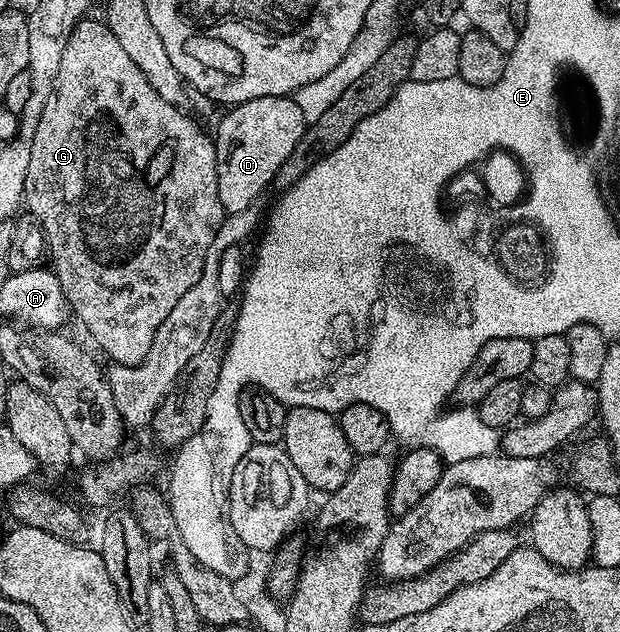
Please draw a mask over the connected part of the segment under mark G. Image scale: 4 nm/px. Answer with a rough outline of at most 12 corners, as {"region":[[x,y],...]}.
{"region":[[100,18],[29,139],[69,310],[142,363],[226,213]]}

